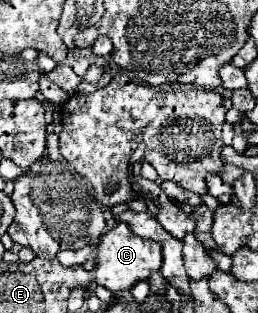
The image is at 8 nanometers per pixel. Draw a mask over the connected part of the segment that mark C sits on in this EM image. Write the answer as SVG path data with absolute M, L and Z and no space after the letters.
M118 223L112 231L108 231L102 237L98 247L86 245L78 251L68 249L68 251L60 251L56 257L64 267L82 265L86 259L94 257L96 259L96 269L94 269L96 283L106 287L112 293L118 293L118 291L124 291L124 289L132 289L138 281L148 279L154 271L160 269L160 265L162 265L162 245L152 241L152 239L142 239L142 237L130 233L130 229L126 229L126 225Z

